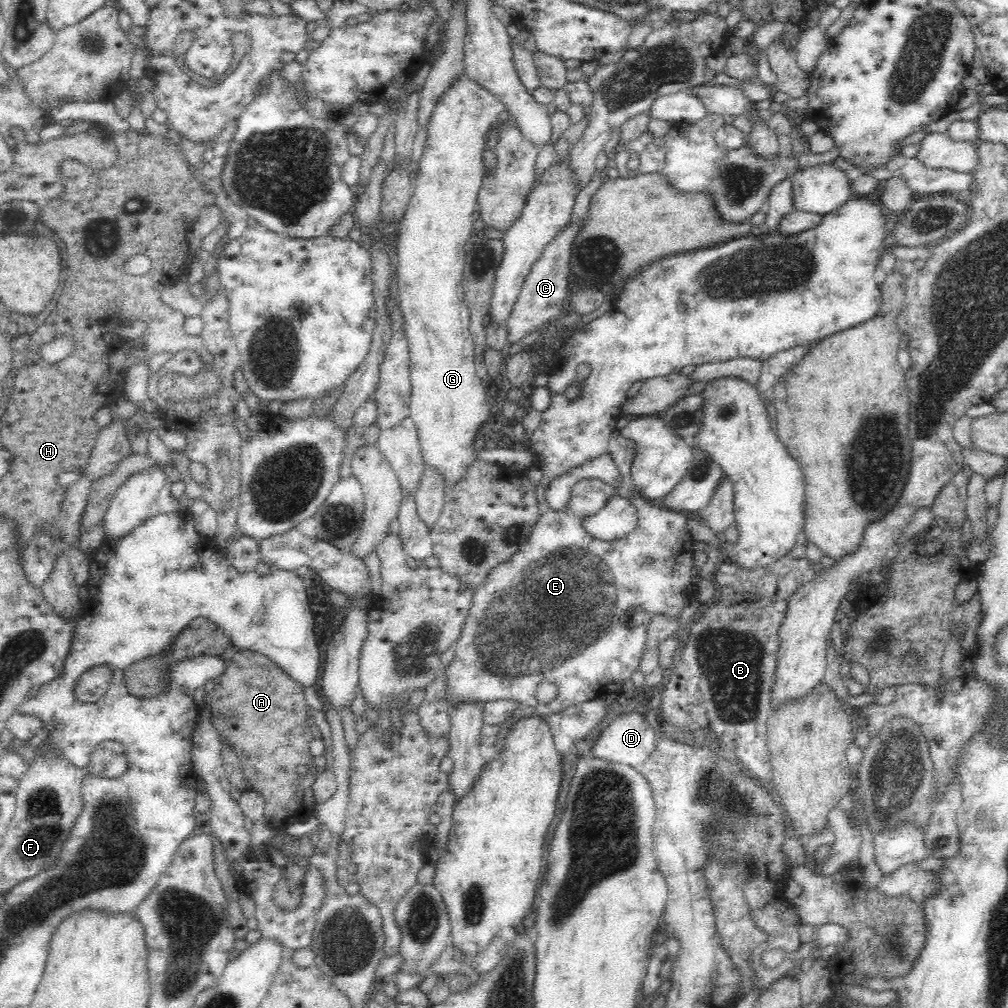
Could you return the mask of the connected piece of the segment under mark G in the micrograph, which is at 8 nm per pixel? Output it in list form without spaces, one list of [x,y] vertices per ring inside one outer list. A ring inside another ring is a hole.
[[[466,69],[452,79],[450,86],[443,92],[442,96],[439,97],[438,102],[434,104],[434,109],[430,115],[428,124],[428,130],[426,130],[426,144],[424,144],[423,155],[419,162],[418,172],[416,173],[415,180],[413,182],[413,191],[405,204],[403,216],[401,218],[400,226],[398,226],[398,234],[396,237],[397,246],[397,259],[398,273],[397,273],[397,286],[400,299],[400,308],[403,318],[404,334],[407,339],[407,345],[409,346],[409,360],[410,360],[410,371],[411,371],[411,403],[410,403],[410,417],[414,419],[417,427],[417,436],[419,437],[419,449],[424,462],[432,463],[436,465],[444,477],[446,477],[446,483],[450,488],[456,481],[463,477],[463,470],[466,464],[476,457],[476,450],[474,449],[474,441],[477,436],[477,432],[485,424],[489,417],[492,417],[490,404],[488,404],[488,398],[486,397],[486,390],[482,386],[482,379],[478,377],[477,368],[475,364],[475,349],[474,342],[469,332],[469,325],[471,320],[471,313],[468,306],[465,304],[465,291],[463,288],[463,268],[465,264],[465,256],[467,249],[473,242],[473,237],[476,234],[472,228],[472,223],[477,214],[477,196],[483,178],[485,175],[485,148],[486,140],[490,135],[490,130],[493,128],[493,123],[497,119],[497,116],[504,110],[504,105],[500,103],[500,100],[490,92],[490,90],[482,87],[478,84],[468,73]]]

